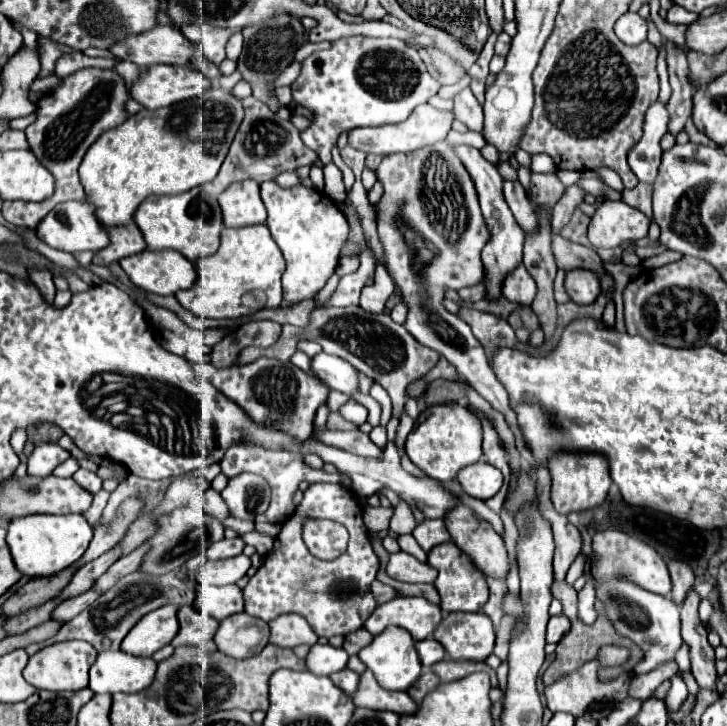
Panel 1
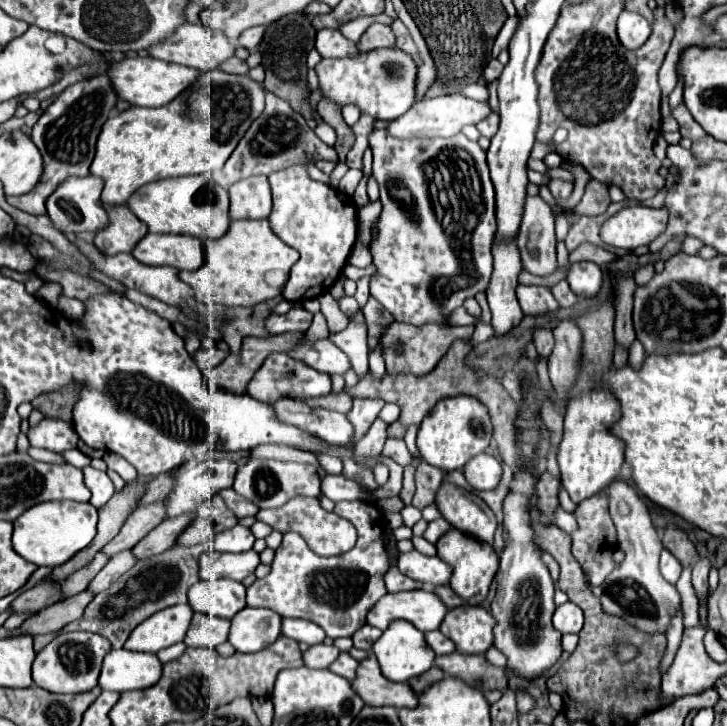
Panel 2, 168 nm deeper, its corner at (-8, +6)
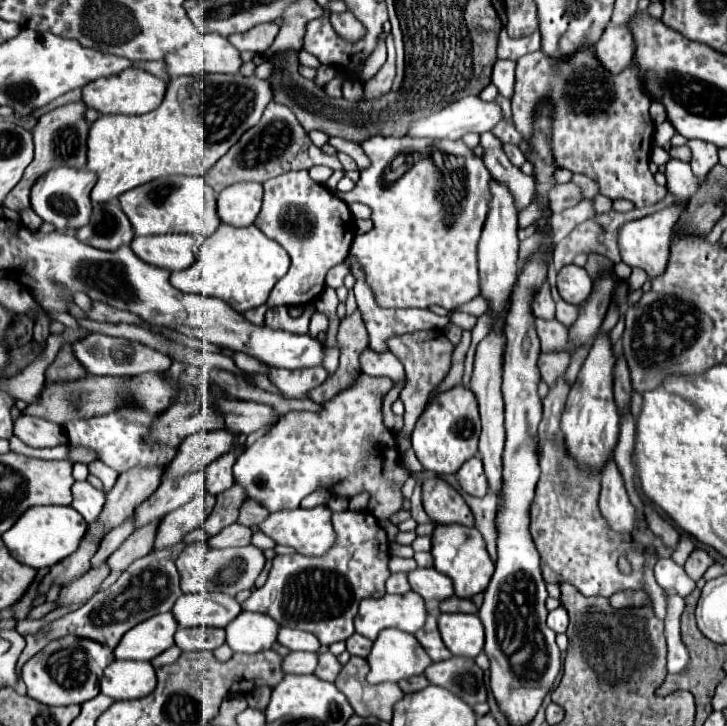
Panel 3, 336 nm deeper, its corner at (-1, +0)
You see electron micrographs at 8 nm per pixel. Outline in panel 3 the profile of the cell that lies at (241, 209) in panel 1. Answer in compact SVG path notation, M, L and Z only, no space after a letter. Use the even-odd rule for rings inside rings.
M238 182L228 186L218 194L218 216L230 226L256 226L254 220L262 206L262 184L258 182Z

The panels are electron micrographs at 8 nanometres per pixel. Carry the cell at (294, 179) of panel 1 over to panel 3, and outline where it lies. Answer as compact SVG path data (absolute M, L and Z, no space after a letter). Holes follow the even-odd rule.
M372 136L366 142L360 144L362 150L366 152L366 156L370 158L370 166L364 168L360 172L360 180L356 184L356 188L352 192L339 192L334 190L334 194L344 200L346 204L352 202L362 202L366 206L372 208L372 222L374 228L364 234L364 236L356 236L352 242L352 250L350 254L354 254L354 258L360 262L362 266L362 274L366 284L372 288L374 300L380 308L428 308L432 304L438 304L446 310L456 310L458 306L470 302L472 298L476 298L480 294L480 274L478 274L478 260L476 260L476 246L478 246L478 238L480 238L480 230L484 226L486 214L488 214L488 202L490 202L490 172L486 170L484 162L474 156L474 152L462 142L462 140L430 140L430 138L384 138L384 136Z

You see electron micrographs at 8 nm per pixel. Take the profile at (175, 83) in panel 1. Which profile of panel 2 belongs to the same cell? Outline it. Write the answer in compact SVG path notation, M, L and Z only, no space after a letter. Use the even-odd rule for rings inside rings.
M135 56L135 58L123 58L121 62L111 64L107 70L107 76L119 100L127 100L133 106L165 106L175 96L179 96L199 76L199 72L195 72L193 68L163 62L157 58Z

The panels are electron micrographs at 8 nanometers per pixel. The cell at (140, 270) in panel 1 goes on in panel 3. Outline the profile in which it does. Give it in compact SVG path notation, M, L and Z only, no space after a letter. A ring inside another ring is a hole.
M166 234L166 236L136 236L130 244L132 252L146 264L174 270L186 270L194 264L194 238L188 234Z

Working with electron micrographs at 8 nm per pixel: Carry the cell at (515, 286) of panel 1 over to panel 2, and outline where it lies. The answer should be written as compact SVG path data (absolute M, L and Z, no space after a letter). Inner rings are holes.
M517 286L517 300L527 316L545 316L547 312L559 310L557 300L545 286Z

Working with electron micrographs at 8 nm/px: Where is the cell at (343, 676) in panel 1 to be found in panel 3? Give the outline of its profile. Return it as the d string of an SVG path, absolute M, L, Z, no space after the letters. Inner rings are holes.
M326 652L326 654L318 654L318 660L320 660L318 670L314 674L326 682L334 682L342 670L342 664L338 662L338 658L332 652Z

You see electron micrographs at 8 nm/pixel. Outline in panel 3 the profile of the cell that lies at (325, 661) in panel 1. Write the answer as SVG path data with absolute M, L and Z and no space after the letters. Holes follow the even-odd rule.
M292 652L286 656L286 674L314 674L318 666L316 652Z

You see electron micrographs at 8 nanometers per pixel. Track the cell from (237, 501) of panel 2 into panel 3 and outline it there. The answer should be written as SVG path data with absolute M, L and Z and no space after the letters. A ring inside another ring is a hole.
M246 500L246 502L240 506L238 524L242 524L242 526L256 526L258 522L266 520L268 514L270 514L270 512L268 512L264 506L260 506L258 502L254 502L254 500Z

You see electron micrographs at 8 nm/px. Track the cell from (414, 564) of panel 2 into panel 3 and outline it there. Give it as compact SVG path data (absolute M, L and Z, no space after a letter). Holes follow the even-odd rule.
M436 568L410 570L408 582L410 582L412 590L418 592L426 602L440 602L454 594L450 578L442 572L438 572Z

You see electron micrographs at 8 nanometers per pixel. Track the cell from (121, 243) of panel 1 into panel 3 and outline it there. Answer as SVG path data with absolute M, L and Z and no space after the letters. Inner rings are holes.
M106 202L102 206L94 204L92 218L86 226L76 232L76 238L98 250L118 250L124 244L130 244L134 230L126 214L120 210L118 202Z

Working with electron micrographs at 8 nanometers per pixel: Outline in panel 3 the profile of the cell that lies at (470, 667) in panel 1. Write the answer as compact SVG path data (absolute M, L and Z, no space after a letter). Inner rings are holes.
M452 656L448 660L430 664L424 674L430 680L430 684L438 684L450 690L470 706L486 702L488 692L484 684L484 672L476 666L472 658Z

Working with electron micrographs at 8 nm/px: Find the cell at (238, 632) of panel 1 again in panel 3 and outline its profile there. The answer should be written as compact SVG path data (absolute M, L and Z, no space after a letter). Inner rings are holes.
M240 612L230 626L226 626L226 644L234 652L254 654L272 648L278 634L278 624L258 612Z

